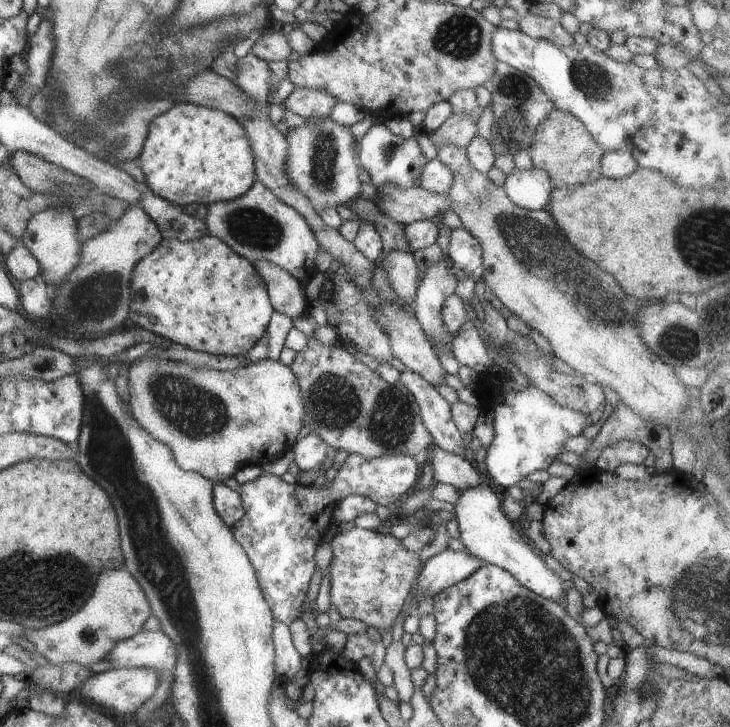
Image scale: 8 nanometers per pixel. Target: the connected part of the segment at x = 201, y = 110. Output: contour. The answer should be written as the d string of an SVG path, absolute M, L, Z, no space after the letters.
M176 103L148 126L140 153L140 168L148 188L180 207L188 204L232 202L244 196L255 181L254 154L239 120L215 108Z

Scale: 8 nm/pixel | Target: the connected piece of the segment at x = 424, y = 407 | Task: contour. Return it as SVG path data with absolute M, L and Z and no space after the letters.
M405 369L400 373L400 383L412 393L420 411L422 424L432 435L433 444L440 446L446 452L452 452L462 457L470 457L470 451L464 445L462 433L452 420L450 404L420 376Z

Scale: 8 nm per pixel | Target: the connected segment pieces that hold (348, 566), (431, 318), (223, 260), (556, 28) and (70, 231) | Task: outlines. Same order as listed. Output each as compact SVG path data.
M354 526L333 536L331 542L331 604L343 619L361 620L368 627L376 628L381 636L383 632L392 634L395 619L410 594L412 582L424 566L420 553L409 551L402 540L392 535Z
M447 257L432 264L419 282L416 301L413 301L412 306L414 316L431 345L440 350L450 348L452 351L455 335L448 332L440 314L446 298L454 294L457 286L458 279L451 269L452 265Z
M208 234L200 240L162 239L159 245L136 263L130 279L132 300L129 326L150 330L171 340L177 347L200 350L216 356L242 356L264 336L274 308L253 263L232 250L218 237Z
M530 12L517 19L519 29L532 38L548 40L548 42L559 44L562 48L575 43L573 36L564 29L560 21L534 16Z
M66 206L46 208L44 212L34 214L18 244L32 252L32 256L38 260L41 266L45 283L52 288L58 288L80 264L80 248L83 243L80 242L80 236L78 236L78 221Z

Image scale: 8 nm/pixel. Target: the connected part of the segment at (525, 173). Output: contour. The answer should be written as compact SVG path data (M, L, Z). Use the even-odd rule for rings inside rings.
M515 167L506 177L503 187L514 204L544 211L548 209L550 192L554 189L548 173L536 167L527 170Z

